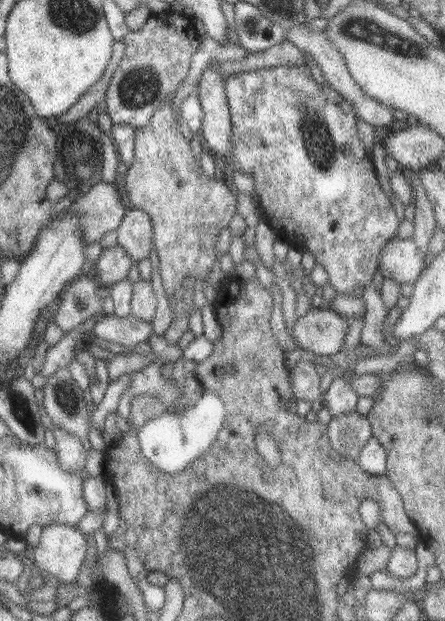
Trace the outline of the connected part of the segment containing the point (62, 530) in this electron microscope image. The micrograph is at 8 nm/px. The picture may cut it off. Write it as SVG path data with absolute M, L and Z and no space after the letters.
M48 525L42 528L38 544L32 547L34 565L51 578L54 584L69 584L75 580L86 550L85 535L74 527Z

